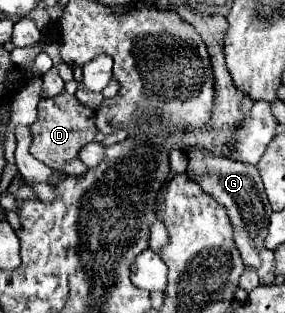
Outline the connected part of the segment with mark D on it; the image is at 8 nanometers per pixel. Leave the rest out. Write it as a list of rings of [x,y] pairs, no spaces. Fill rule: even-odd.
[[[63,93],[63,95],[55,95],[51,99],[41,99],[37,105],[37,121],[33,125],[29,125],[31,131],[31,147],[29,153],[45,163],[47,167],[61,171],[63,165],[71,159],[79,157],[79,151],[85,143],[91,143],[97,127],[95,127],[95,111],[81,105],[79,99],[75,95]]]

